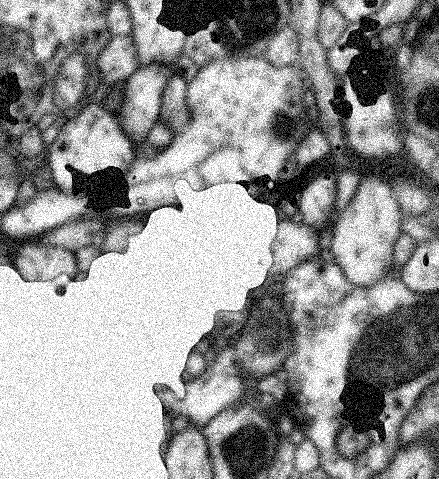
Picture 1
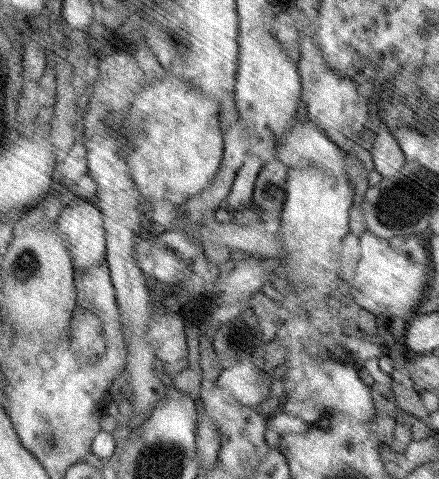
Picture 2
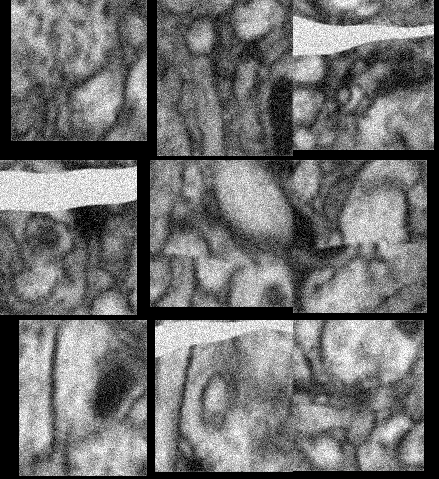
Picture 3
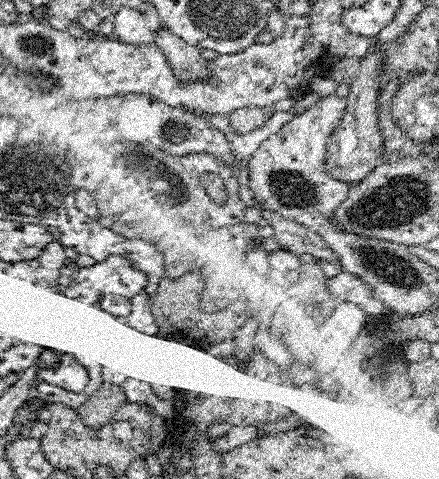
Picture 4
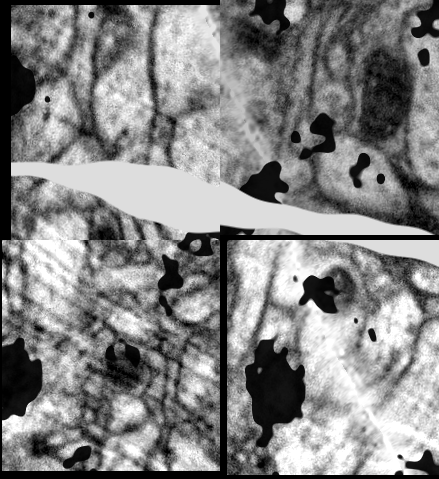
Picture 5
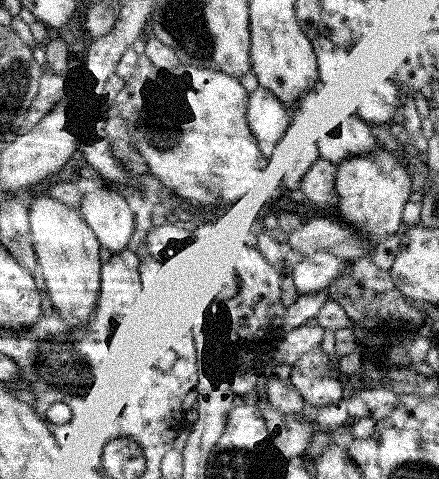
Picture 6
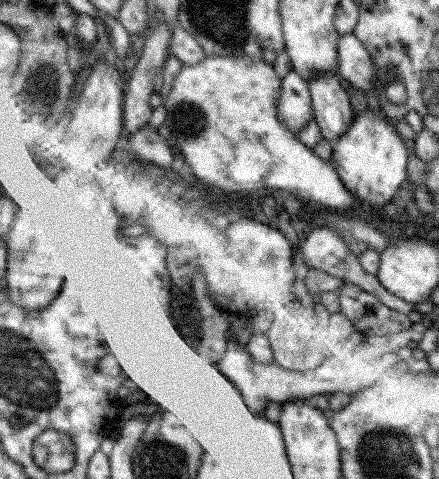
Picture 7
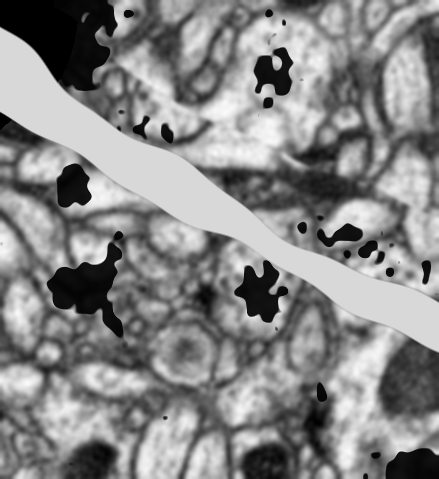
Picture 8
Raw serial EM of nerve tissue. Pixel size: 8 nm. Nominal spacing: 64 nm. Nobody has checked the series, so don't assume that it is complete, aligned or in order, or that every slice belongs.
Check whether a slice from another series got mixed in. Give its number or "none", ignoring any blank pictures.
4

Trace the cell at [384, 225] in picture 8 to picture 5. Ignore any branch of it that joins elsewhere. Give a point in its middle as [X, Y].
[191, 307]

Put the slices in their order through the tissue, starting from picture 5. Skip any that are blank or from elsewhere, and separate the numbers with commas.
5, 2, 3, 6, 7, 1, 8

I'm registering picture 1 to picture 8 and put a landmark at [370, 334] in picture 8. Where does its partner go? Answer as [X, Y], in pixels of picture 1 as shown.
[331, 318]

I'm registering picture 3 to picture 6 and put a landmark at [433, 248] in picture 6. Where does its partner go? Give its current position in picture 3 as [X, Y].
[342, 282]

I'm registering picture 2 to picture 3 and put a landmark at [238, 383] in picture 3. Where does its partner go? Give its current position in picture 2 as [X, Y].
[66, 321]

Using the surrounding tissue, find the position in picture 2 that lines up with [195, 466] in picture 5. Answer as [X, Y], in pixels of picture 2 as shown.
[167, 433]

